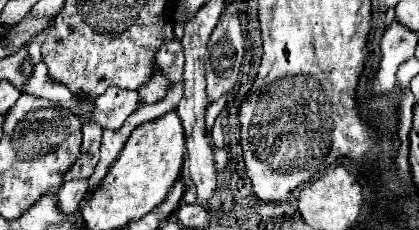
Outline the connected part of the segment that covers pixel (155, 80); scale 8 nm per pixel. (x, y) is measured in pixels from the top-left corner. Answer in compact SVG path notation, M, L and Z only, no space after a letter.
M155 68L149 84L139 88L137 92L143 98L143 104L155 104L155 102L163 100L165 94L167 94L167 80L163 80L163 74Z

